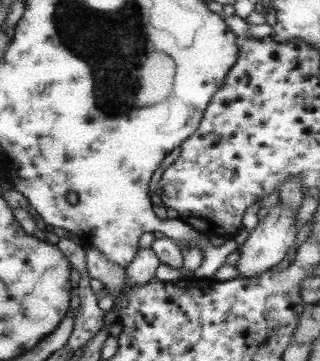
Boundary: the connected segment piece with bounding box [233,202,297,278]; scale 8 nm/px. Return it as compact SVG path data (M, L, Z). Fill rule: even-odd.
M276 203L269 207L266 216L257 220L256 227L251 229L246 239L238 246L239 260L233 267L239 272L239 276L249 278L263 271L269 271L272 266L281 262L287 254L287 250L293 245L295 240L295 209L289 209L281 203Z

